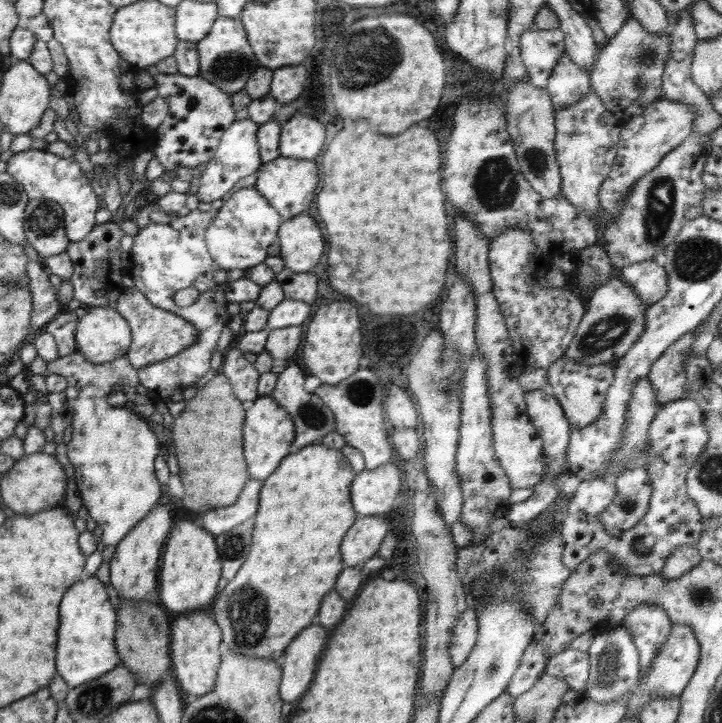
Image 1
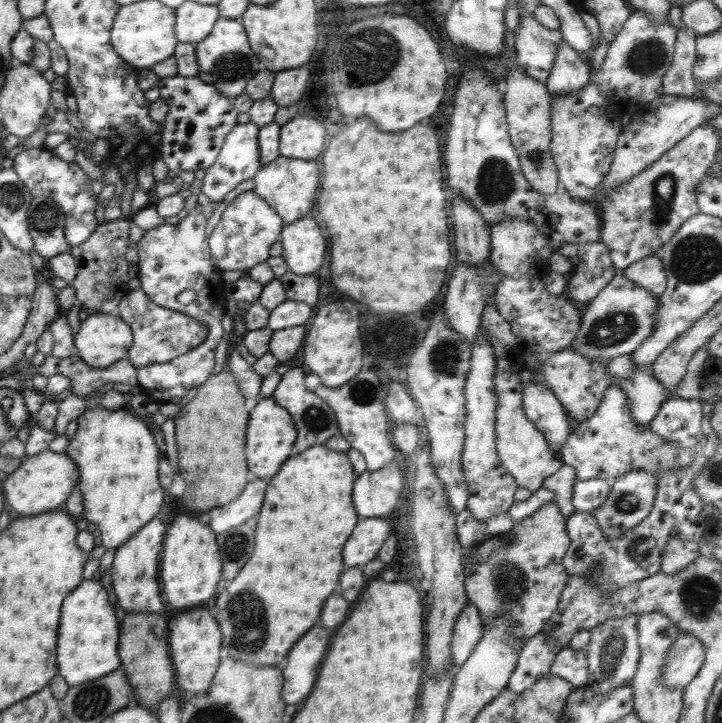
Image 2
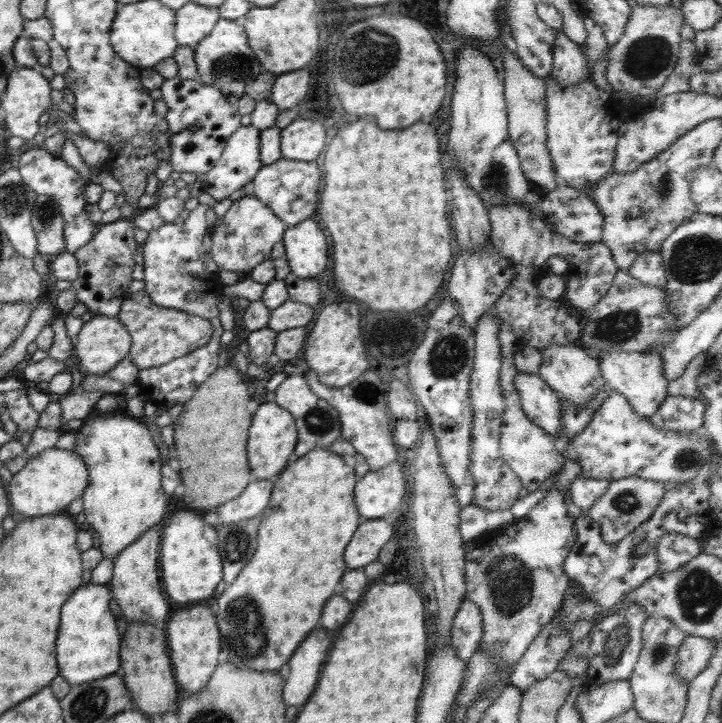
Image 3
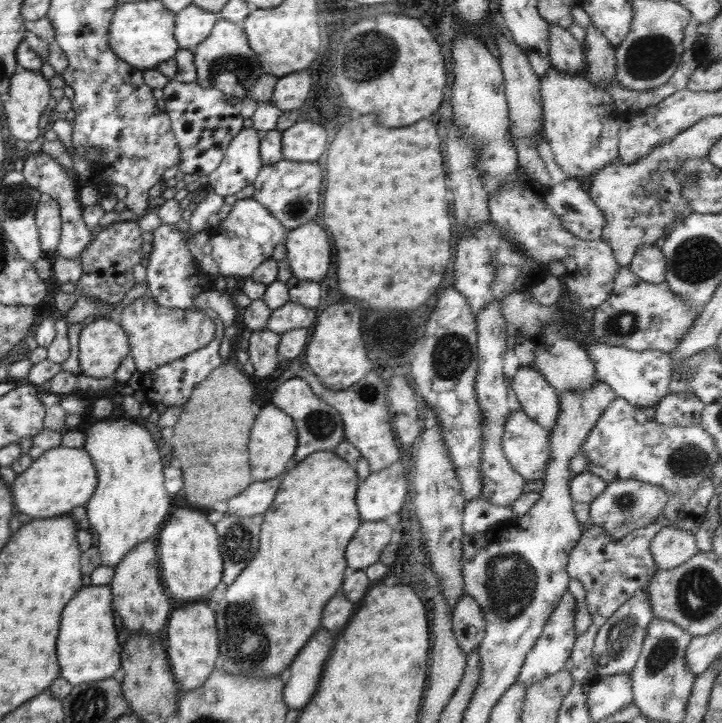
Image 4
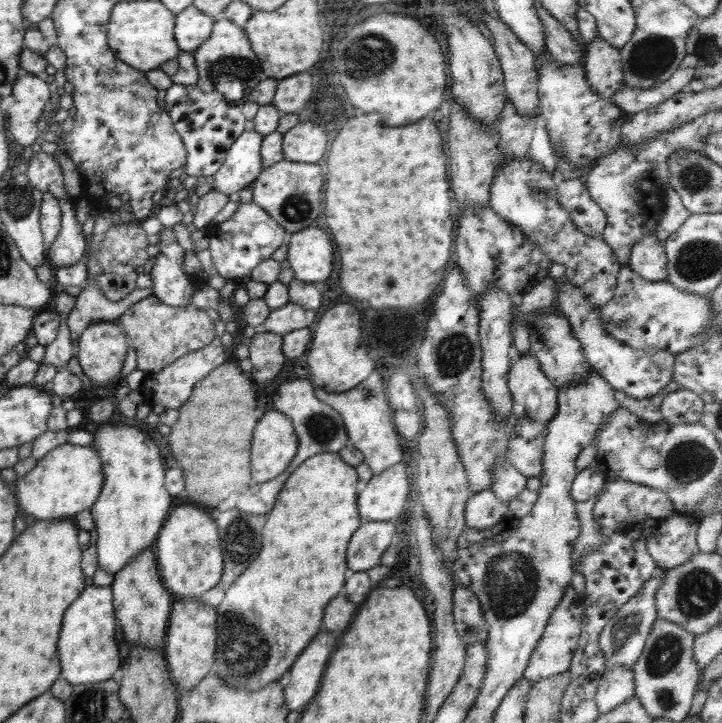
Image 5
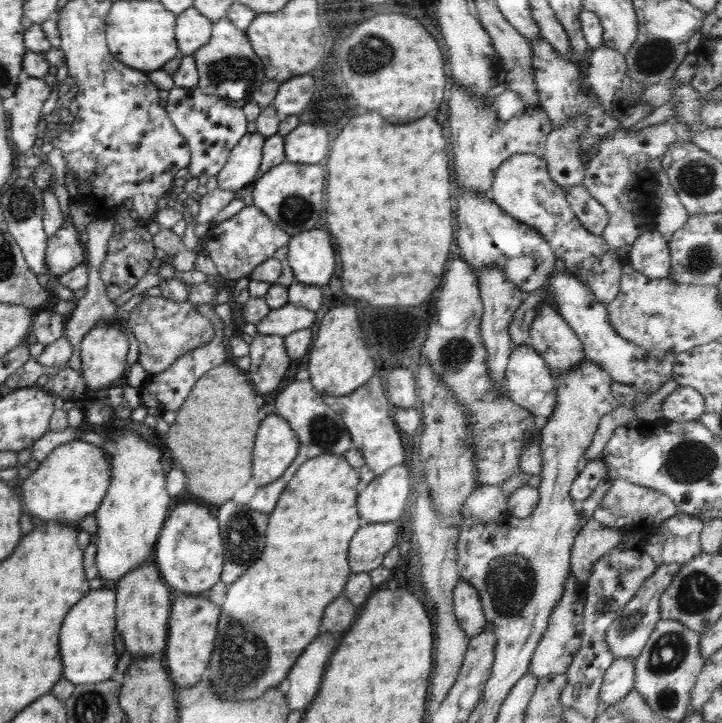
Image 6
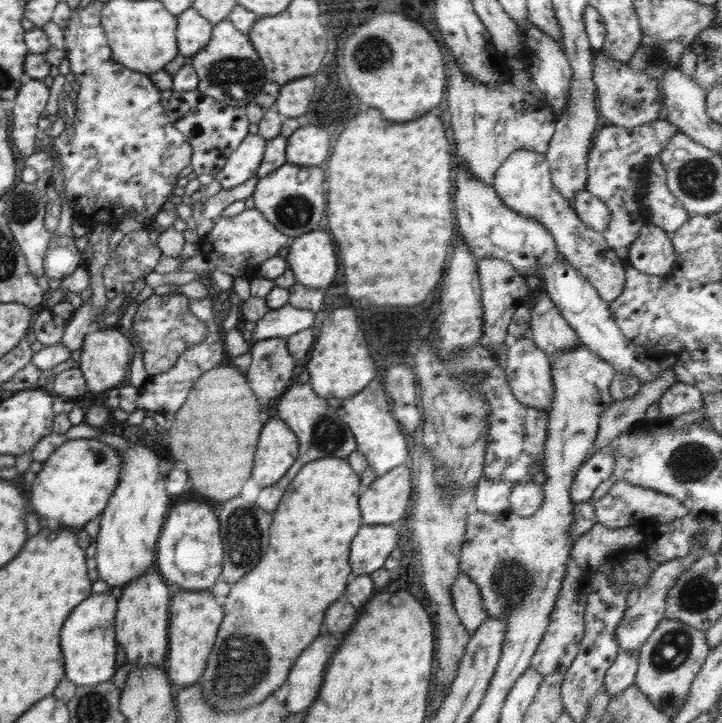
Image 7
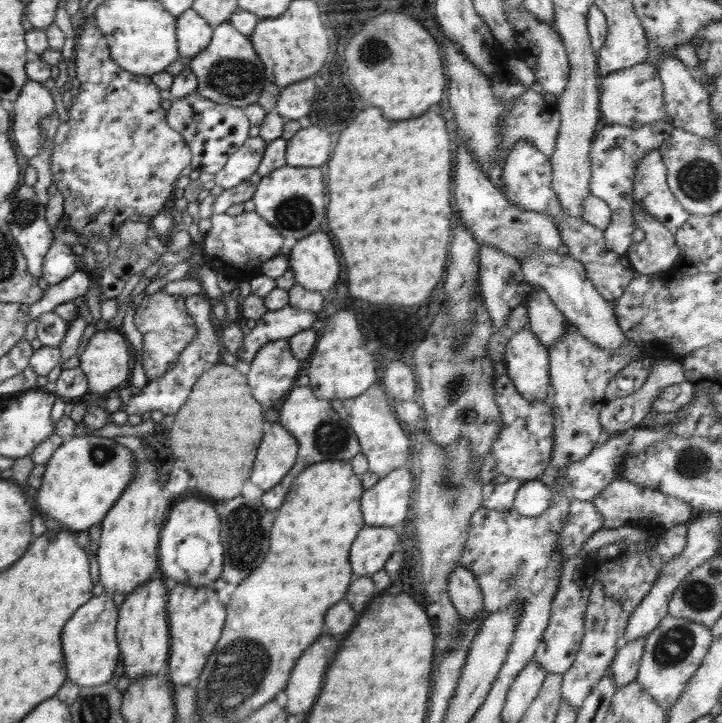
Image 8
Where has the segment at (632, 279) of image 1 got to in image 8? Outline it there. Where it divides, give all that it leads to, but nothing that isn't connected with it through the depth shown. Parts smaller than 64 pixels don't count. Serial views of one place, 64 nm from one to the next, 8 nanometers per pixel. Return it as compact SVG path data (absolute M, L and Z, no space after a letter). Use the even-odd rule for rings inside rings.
M635 202L633 215L637 228L645 232L642 242L631 244L626 258L630 268L643 275L654 275L674 270L673 264L679 259L676 238L656 217L648 214L646 209Z

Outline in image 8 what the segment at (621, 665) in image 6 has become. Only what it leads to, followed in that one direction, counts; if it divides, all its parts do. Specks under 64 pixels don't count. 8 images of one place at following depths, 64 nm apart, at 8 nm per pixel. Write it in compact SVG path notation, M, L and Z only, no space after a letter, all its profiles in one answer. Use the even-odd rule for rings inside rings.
M641 636L628 643L621 643L611 664L611 673L617 688L632 682L637 678L639 664L644 654L644 645L647 636Z

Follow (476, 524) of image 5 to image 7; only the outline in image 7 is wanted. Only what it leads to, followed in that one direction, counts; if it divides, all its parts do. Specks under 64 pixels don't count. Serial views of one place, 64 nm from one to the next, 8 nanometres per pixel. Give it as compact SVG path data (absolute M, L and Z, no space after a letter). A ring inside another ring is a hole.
M486 475L480 476L480 488L474 495L475 510L492 515L498 515L504 510L510 510L510 495L517 482L490 481Z

